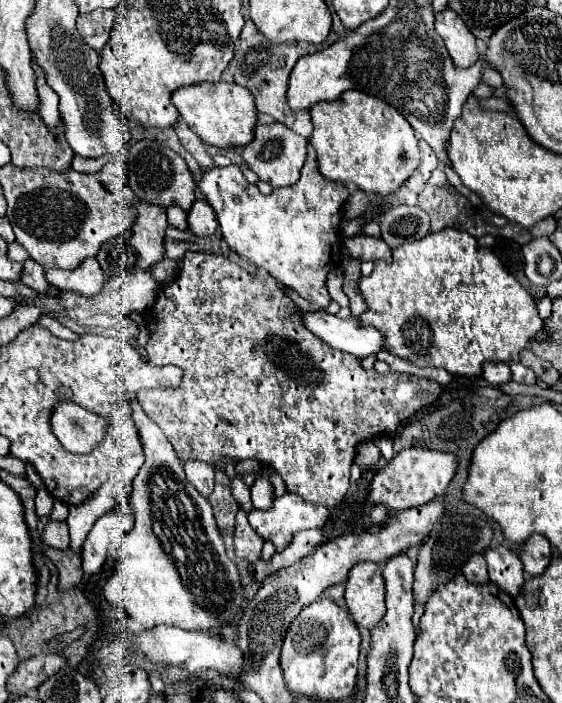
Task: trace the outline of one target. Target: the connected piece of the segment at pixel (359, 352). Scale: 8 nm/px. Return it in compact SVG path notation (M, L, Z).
M324 310L302 312L304 326L326 346L348 352L356 358L372 356L382 346L382 334L376 328L362 328L356 318L342 320Z

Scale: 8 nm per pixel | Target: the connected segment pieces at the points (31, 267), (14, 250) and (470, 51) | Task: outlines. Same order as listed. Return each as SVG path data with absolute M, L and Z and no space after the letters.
M28 260L24 264L24 286L32 288L34 292L38 292L40 296L48 294L48 282L44 278L44 268L40 264L36 264L34 260Z
M13 242L8 245L8 258L23 264L26 260L30 259L30 256L22 246Z
M450 8L438 12L436 32L442 36L456 68L468 68L480 58L476 48L476 36L470 32L464 20L460 20L460 16L456 16L456 12L452 12Z

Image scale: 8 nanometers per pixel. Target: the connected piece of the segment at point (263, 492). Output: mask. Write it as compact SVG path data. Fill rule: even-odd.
M260 472L260 474L258 474L258 478L256 478L256 484L252 486L252 504L254 504L256 508L266 510L266 508L270 508L270 506L272 506L272 502L274 502L272 486L270 486L268 478Z

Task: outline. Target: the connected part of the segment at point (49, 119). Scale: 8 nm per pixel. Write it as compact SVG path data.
M34 64L34 70L36 70L36 78L38 78L38 92L40 92L40 98L42 98L42 106L40 106L40 114L46 122L48 128L56 128L56 122L58 122L58 96L48 88L46 80L44 80L44 72L40 72L38 64Z

